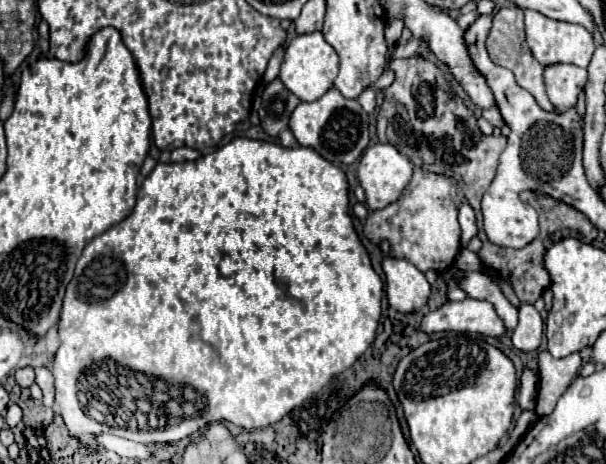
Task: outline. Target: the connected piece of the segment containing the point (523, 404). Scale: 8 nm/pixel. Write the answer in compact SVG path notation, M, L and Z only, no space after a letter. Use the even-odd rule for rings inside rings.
M525 367L522 373L522 379L520 379L520 391L518 391L518 405L520 405L522 411L534 409L538 391L537 384L537 372Z

